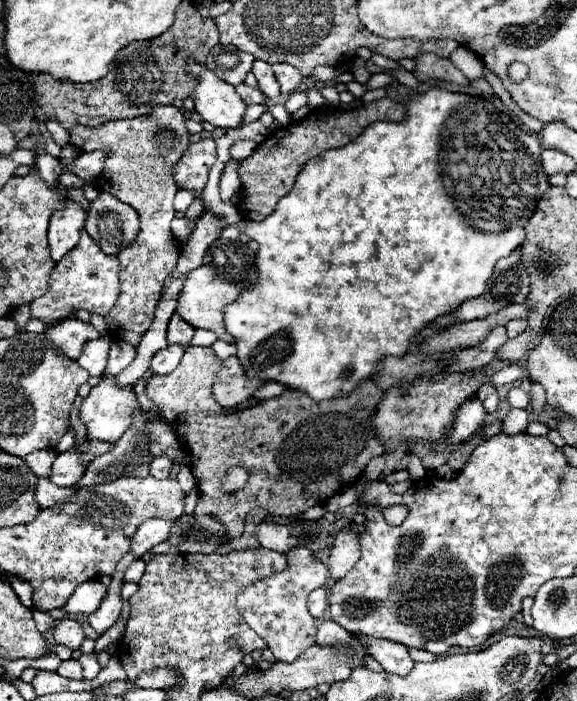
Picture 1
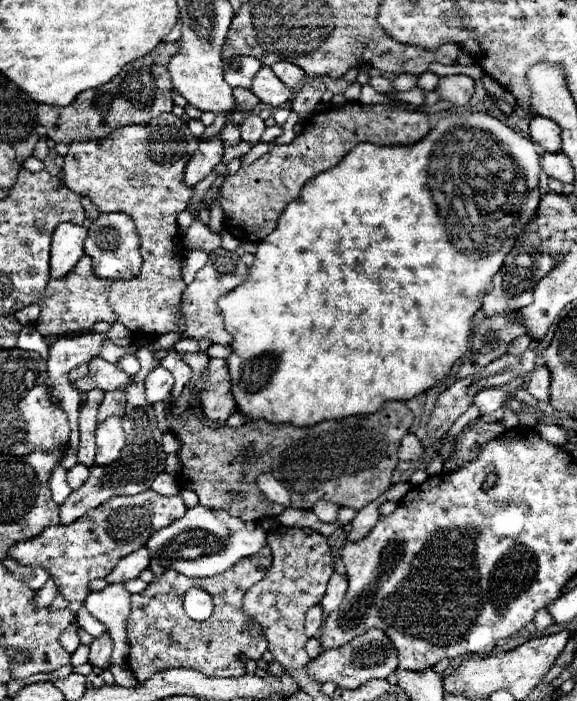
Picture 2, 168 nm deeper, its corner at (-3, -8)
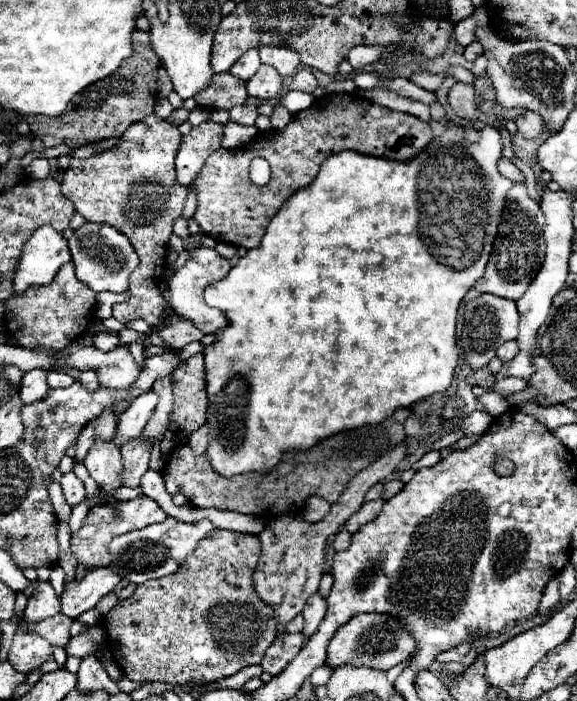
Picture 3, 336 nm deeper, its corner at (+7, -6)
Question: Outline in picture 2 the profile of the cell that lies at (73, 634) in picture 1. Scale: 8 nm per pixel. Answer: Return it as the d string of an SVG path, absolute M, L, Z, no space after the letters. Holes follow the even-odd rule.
M72 624L72 626L68 626L62 634L60 634L60 644L72 654L76 648L78 648L78 644L80 644L80 640L78 640L78 628Z

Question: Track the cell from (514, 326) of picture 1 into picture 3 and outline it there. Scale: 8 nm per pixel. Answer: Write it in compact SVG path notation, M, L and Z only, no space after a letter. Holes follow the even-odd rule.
M516 340L504 342L504 344L496 350L496 356L498 356L502 362L510 362L516 354L518 354L518 342L516 342Z

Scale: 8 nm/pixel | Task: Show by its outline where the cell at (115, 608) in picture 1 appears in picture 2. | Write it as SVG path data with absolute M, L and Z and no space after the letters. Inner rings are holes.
M108 634L96 638L90 644L90 664L98 666L98 668L108 668L110 664L110 654L112 654L112 640Z

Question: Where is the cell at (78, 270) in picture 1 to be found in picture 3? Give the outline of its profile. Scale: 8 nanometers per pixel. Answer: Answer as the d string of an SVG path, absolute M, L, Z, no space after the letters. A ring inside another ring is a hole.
M68 262L58 270L52 284L28 288L22 296L14 294L14 298L10 298L4 304L6 328L14 334L16 342L24 348L46 346L52 350L62 350L88 328L94 304L96 304L96 294L76 278L74 264Z

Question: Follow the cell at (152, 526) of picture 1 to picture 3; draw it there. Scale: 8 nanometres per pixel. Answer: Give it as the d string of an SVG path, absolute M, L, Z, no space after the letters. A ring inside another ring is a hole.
M110 568L92 570L82 580L70 582L60 596L62 614L66 614L74 620L78 614L94 608L96 602L102 596L106 596L108 592L112 592L118 582L120 582L118 574L114 574L114 570L110 570Z

